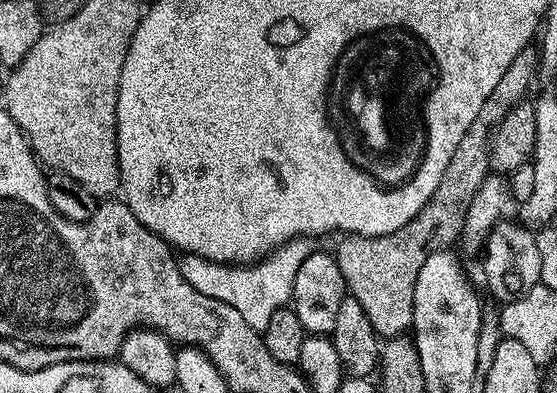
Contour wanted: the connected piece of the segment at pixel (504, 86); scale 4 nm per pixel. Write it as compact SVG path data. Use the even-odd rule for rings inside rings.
M531 46L521 49L517 58L509 62L509 70L501 74L501 82L493 86L493 94L489 94L481 110L477 110L473 126L469 126L461 142L457 142L457 150L453 150L453 158L449 158L449 166L445 166L445 174L441 174L437 190L433 190L433 194L427 197L425 206L421 206L419 213L408 224L401 226L401 230L393 230L393 234L347 234L333 248L333 255L347 283L348 293L357 298L357 302L361 302L361 310L369 314L369 322L373 322L376 336L402 336L411 328L413 290L417 286L417 274L421 274L421 266L425 266L425 258L429 258L429 254L434 252L450 249L451 243L460 239L469 202L489 175L491 133L495 131L501 118L505 118L508 110L526 97L523 95L531 88L535 68L537 72L540 67L540 53L533 49Z

